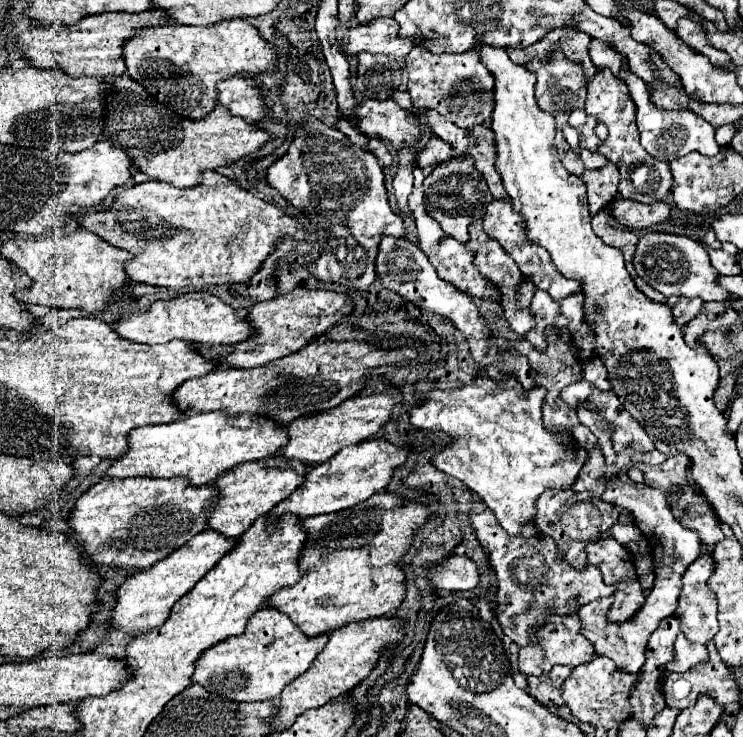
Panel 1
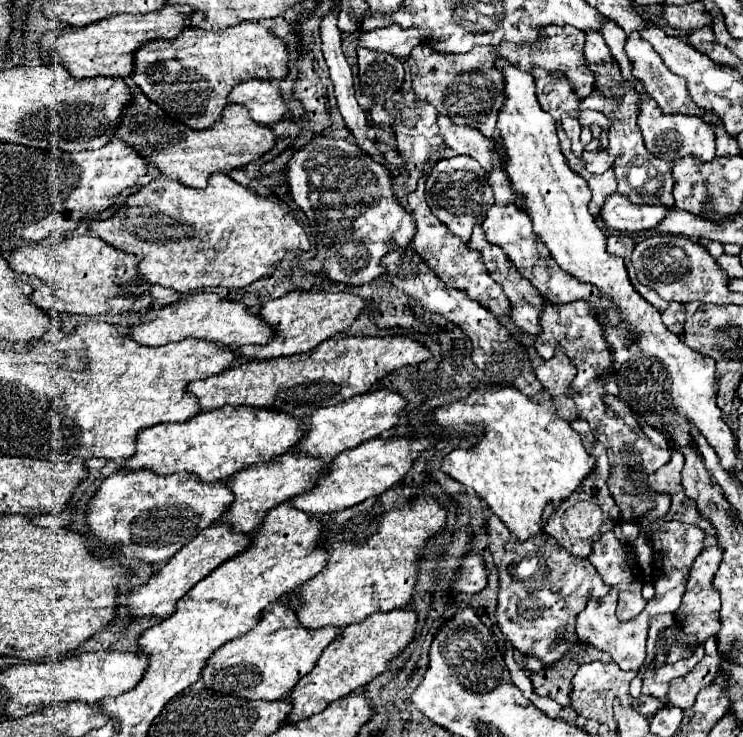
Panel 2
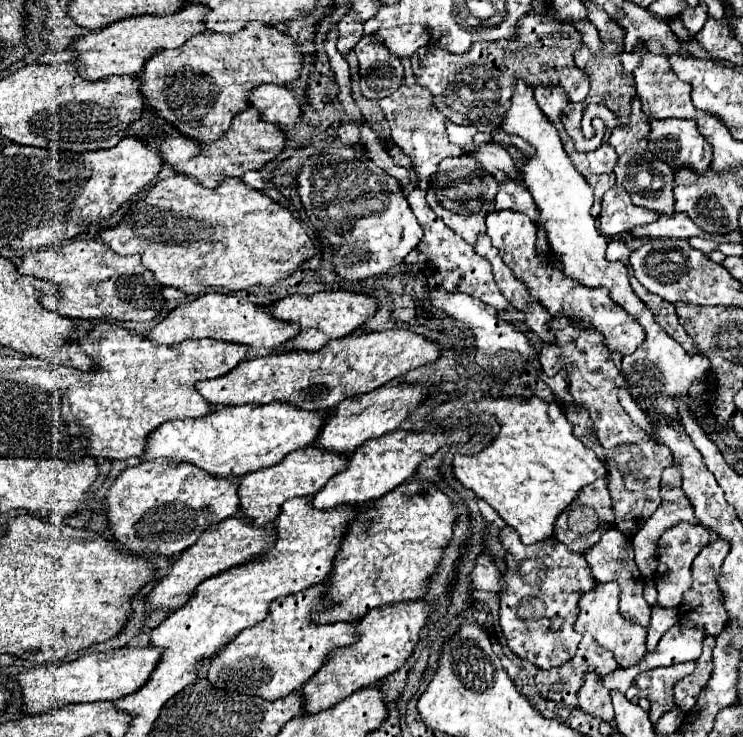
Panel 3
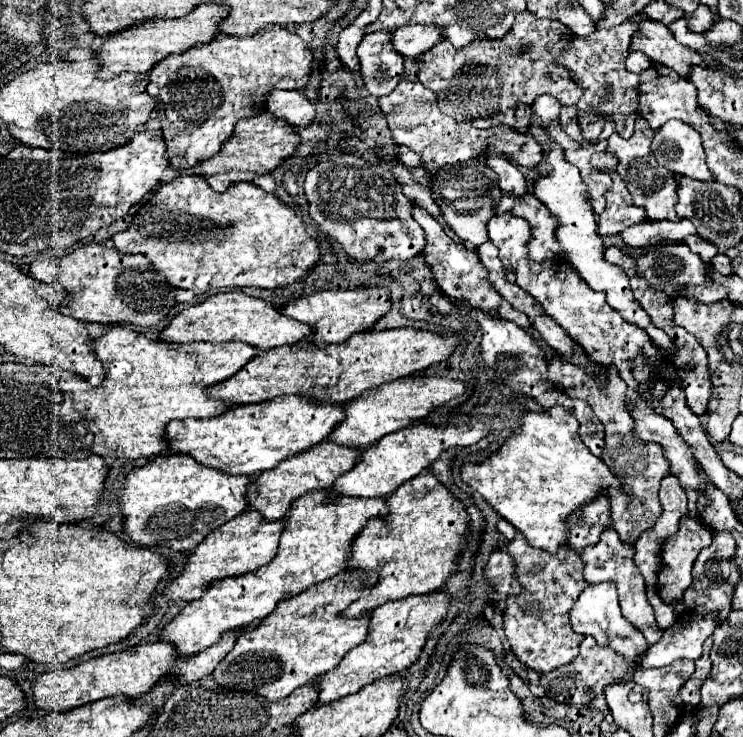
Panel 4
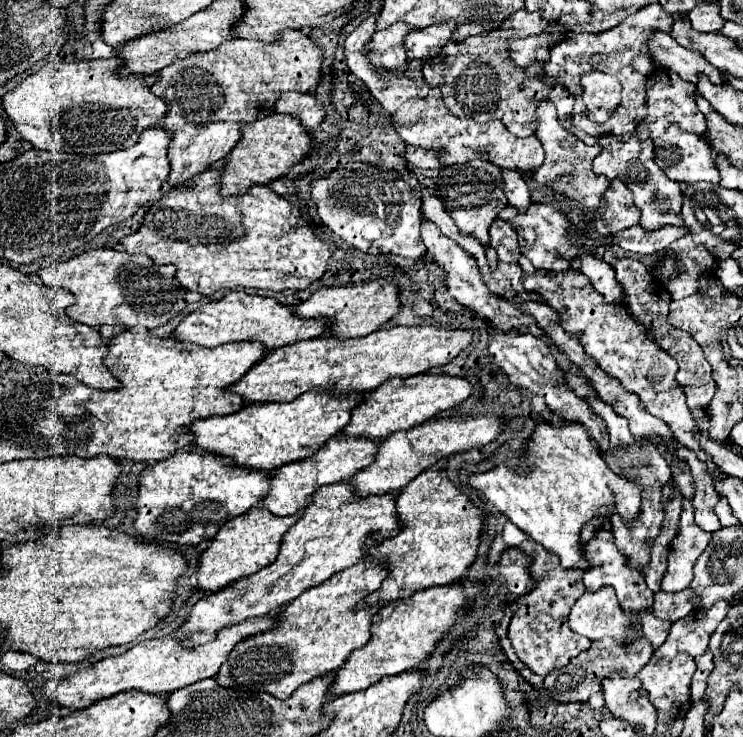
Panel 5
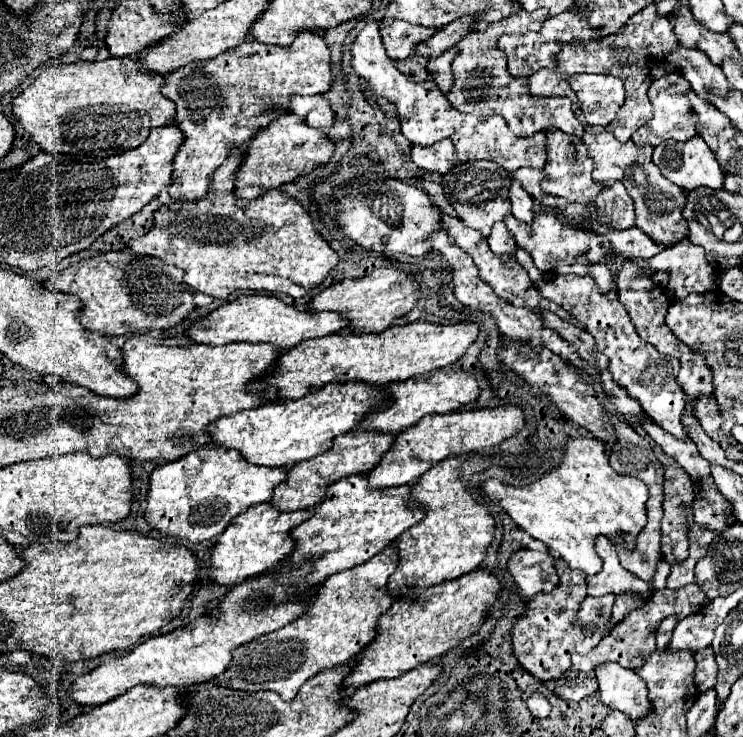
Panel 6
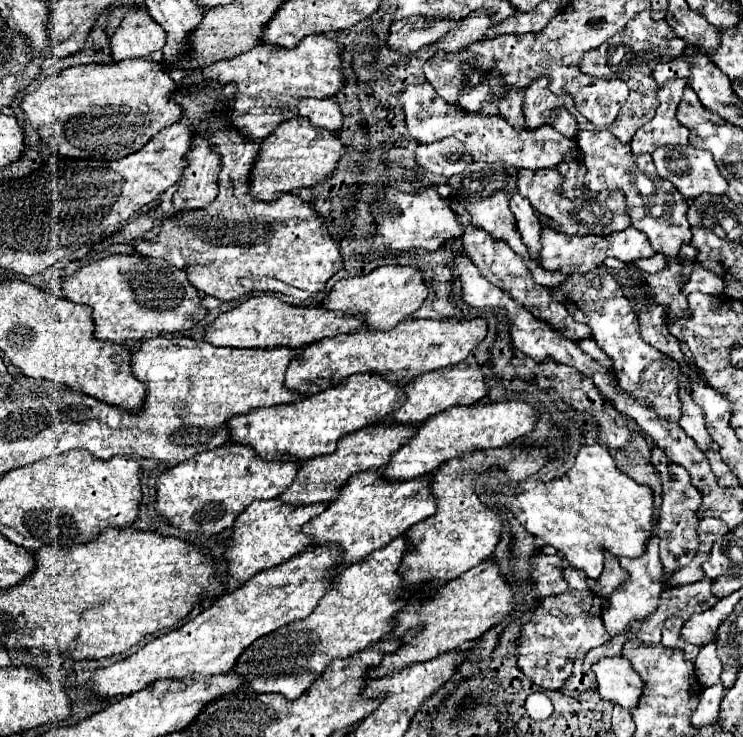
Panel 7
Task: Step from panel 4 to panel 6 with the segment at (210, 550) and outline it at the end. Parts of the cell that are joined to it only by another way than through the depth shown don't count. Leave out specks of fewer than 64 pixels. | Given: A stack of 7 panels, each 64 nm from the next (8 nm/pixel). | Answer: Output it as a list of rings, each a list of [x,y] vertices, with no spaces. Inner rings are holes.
[[[268,502],[256,504],[248,508],[244,514],[238,514],[236,518],[230,520],[228,528],[224,530],[224,534],[218,538],[216,546],[212,548],[210,566],[206,568],[208,582],[230,590],[238,586],[242,580],[274,568],[276,564],[280,564],[278,560],[284,560],[288,552],[292,552],[294,548],[290,530],[302,524],[304,520],[308,520],[312,514],[314,514],[312,510],[298,510],[298,512],[288,512],[288,514],[278,512]]]

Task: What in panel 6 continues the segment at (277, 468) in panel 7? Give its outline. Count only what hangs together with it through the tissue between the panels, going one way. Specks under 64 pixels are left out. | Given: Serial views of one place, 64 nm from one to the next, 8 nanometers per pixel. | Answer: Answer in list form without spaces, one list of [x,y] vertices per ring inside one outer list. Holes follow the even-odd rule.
[[[202,448],[152,470],[144,518],[168,542],[198,544],[222,534],[230,520],[250,506],[268,502],[274,486],[278,486],[284,476],[284,468],[258,468],[240,458],[238,452]]]

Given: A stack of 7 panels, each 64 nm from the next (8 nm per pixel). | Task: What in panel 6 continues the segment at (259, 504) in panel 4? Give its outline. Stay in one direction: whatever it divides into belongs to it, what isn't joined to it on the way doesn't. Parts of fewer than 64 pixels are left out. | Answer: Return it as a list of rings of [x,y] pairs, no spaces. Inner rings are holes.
[[[352,430],[352,432],[336,436],[336,440],[332,442],[332,448],[328,452],[324,452],[316,458],[298,462],[288,470],[286,480],[274,488],[274,496],[272,496],[270,504],[280,512],[296,512],[296,510],[314,508],[314,504],[318,504],[324,498],[328,484],[332,484],[340,478],[348,478],[352,474],[370,472],[380,462],[382,454],[390,448],[392,442],[394,442],[394,434],[364,432],[364,430]]]

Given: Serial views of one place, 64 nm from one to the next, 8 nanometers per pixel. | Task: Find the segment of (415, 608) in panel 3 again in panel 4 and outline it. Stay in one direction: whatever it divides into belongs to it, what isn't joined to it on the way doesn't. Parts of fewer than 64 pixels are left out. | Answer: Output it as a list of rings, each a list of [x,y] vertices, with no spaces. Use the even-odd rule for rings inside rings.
[[[432,592],[432,594],[422,594],[422,596],[410,596],[406,600],[396,600],[396,602],[386,602],[380,608],[374,608],[370,614],[370,624],[368,624],[368,638],[352,648],[340,664],[332,670],[326,672],[320,680],[316,680],[318,688],[318,706],[332,704],[348,694],[358,692],[366,684],[372,684],[374,680],[386,678],[390,674],[400,674],[406,670],[420,654],[428,632],[432,626],[440,624],[446,616],[446,606],[450,598],[444,592]]]

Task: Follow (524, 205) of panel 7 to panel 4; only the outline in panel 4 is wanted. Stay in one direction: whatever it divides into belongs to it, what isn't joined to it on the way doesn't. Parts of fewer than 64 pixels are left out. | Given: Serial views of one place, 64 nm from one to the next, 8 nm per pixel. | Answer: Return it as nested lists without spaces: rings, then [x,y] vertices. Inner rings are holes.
[[[490,156],[486,166],[498,174],[498,186],[502,188],[502,192],[508,192],[512,196],[526,194],[528,184],[526,184],[524,176],[506,156]]]

